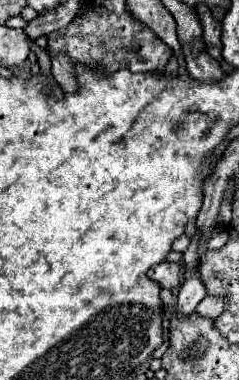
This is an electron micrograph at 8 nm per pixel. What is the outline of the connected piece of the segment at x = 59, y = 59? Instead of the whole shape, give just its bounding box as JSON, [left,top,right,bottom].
[51,54,79,92]

